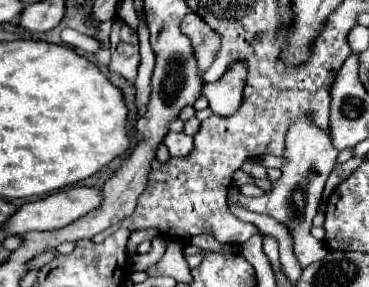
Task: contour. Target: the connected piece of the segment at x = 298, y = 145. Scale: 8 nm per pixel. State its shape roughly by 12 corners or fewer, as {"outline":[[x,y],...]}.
{"outline":[[310,115],[288,125],[282,177],[240,207],[292,231],[302,267],[328,253],[310,235],[338,151]]}

